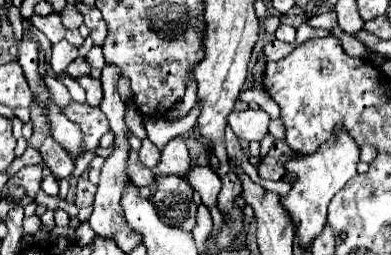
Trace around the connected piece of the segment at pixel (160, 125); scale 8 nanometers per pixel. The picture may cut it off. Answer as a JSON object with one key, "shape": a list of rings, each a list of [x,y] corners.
{"shape":[[[196,103],[196,107],[184,117],[178,119],[174,123],[166,121],[166,119],[150,119],[146,123],[146,131],[148,131],[148,139],[158,145],[158,149],[162,149],[170,139],[174,139],[176,135],[182,135],[186,131],[190,131],[196,125],[196,117],[200,115],[200,103]]]}

